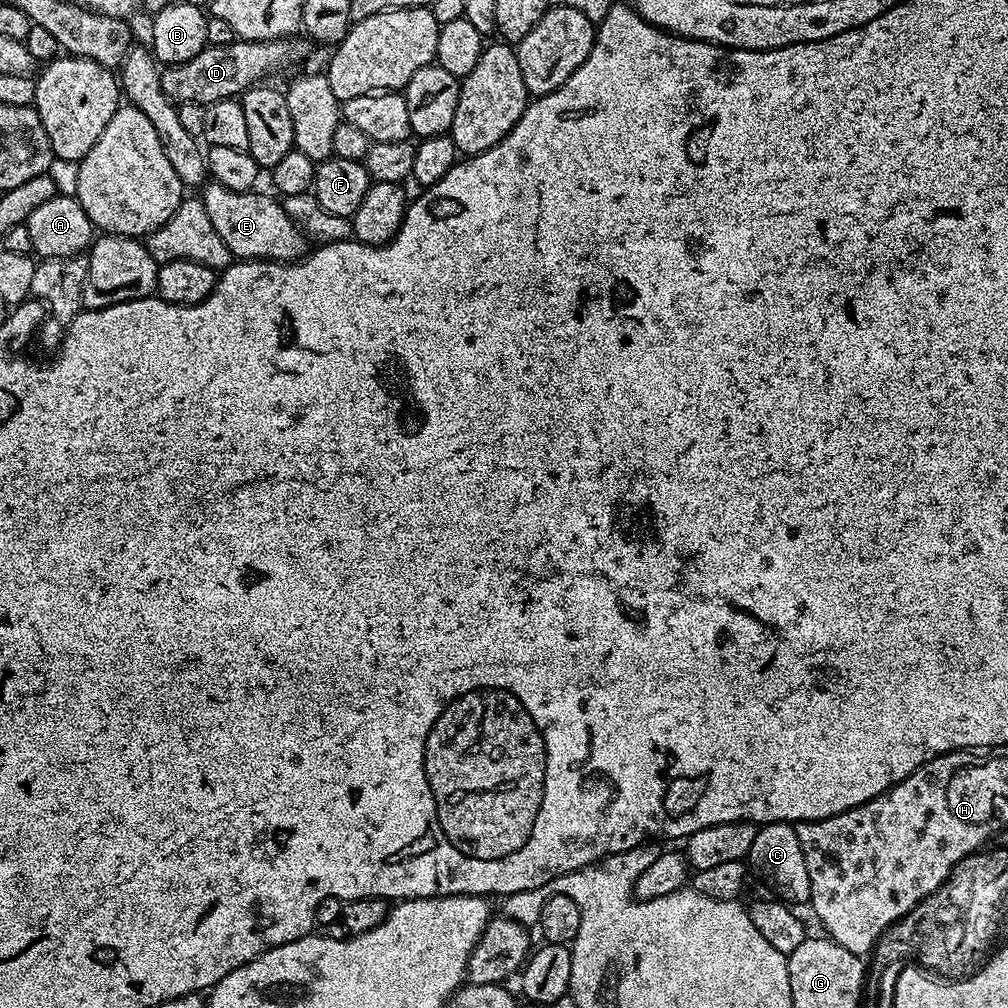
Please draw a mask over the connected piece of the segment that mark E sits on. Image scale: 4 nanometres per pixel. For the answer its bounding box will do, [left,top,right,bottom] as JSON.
[203,182,309,264]

